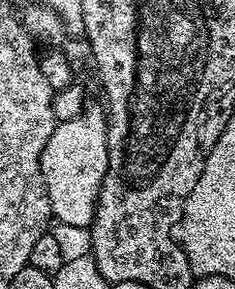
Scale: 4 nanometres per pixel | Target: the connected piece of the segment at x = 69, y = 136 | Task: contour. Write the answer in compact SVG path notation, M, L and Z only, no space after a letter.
M89 102L78 117L57 123L46 149L42 149L40 168L57 223L91 228L102 177L106 177L108 168L108 117L97 103Z

